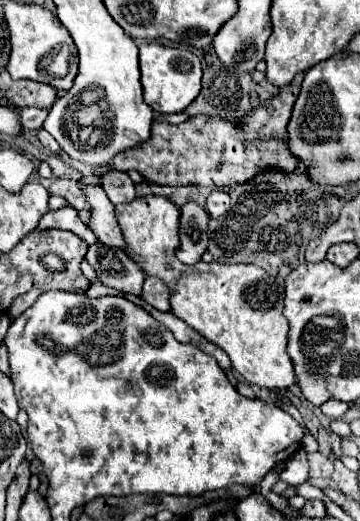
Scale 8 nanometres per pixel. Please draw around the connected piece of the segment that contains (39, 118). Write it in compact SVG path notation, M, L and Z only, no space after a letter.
M17 108L19 110L19 122L25 130L39 130L47 118L45 108Z

